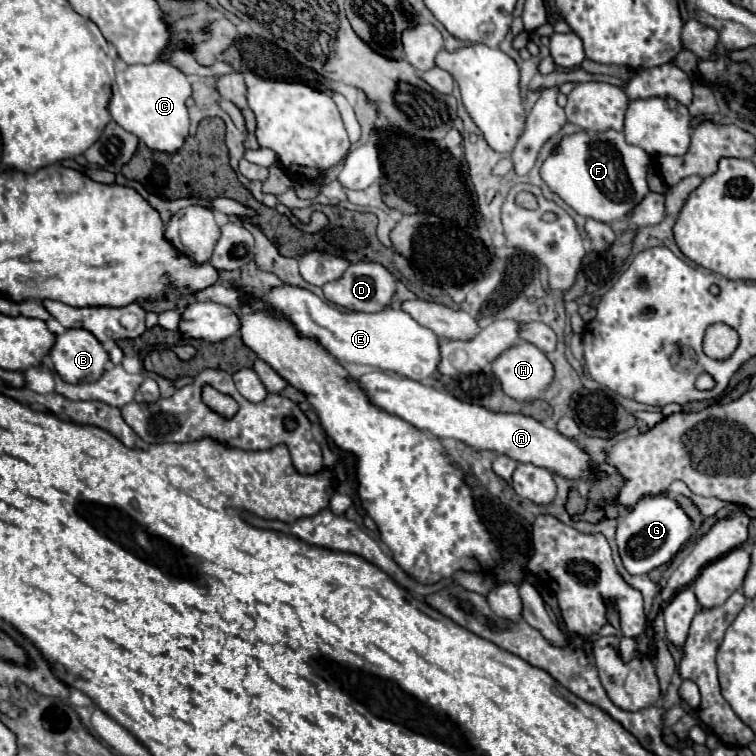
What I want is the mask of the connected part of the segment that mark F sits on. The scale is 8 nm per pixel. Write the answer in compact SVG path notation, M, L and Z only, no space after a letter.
M580 131L562 139L554 155L550 155L540 173L548 187L558 193L578 215L600 223L628 221L632 209L646 197L648 189L648 153L628 145L624 133L618 131Z

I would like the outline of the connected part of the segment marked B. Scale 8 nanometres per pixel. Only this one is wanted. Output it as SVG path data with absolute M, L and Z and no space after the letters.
M68 329L64 335L58 335L50 359L64 381L92 383L102 377L108 353L90 331Z

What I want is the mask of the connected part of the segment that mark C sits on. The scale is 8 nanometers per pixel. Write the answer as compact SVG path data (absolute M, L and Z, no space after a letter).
M168 61L150 65L128 65L116 79L116 89L108 103L112 119L126 131L134 133L150 149L176 153L188 137L186 99L192 95L188 77Z

